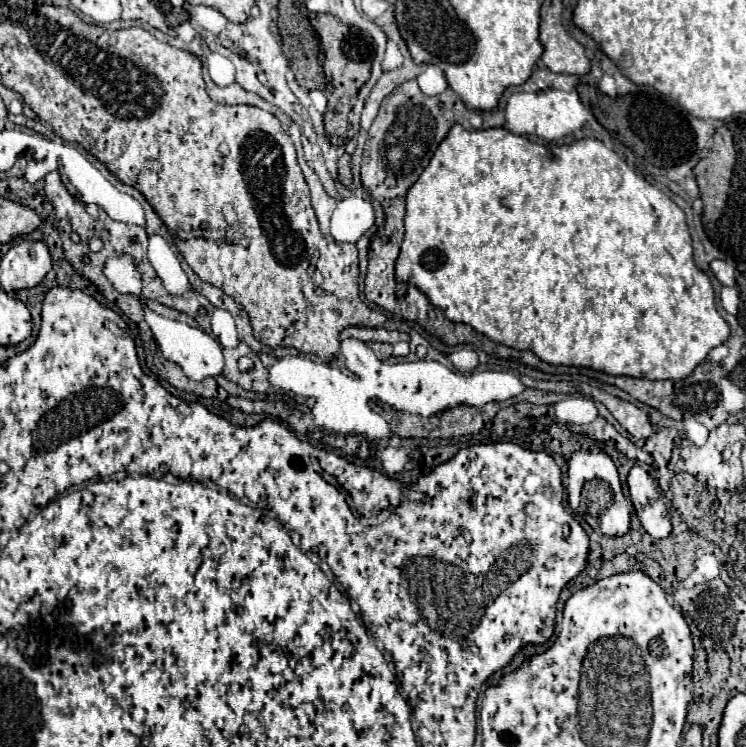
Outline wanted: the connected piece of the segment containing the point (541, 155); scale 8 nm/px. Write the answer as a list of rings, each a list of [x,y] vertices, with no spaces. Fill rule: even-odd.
[[[454,124],[446,140],[434,152],[428,168],[412,184],[406,194],[406,234],[400,256],[396,260],[396,280],[422,290],[428,300],[438,306],[452,322],[474,326],[490,340],[518,348],[532,350],[540,360],[554,366],[584,366],[612,376],[632,376],[646,380],[684,380],[708,352],[724,344],[730,336],[730,326],[716,310],[714,288],[710,278],[694,264],[692,236],[686,224],[686,214],[656,186],[636,174],[624,158],[606,148],[596,138],[582,138],[564,146],[534,144],[526,136],[508,132],[506,128],[488,128],[468,132]]]

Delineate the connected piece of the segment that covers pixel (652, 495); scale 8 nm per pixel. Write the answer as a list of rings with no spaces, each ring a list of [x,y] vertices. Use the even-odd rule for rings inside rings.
[[[634,466],[628,474],[628,488],[630,488],[630,500],[634,504],[642,528],[652,538],[668,538],[672,532],[670,512],[664,500],[660,498],[650,474],[640,466]]]

